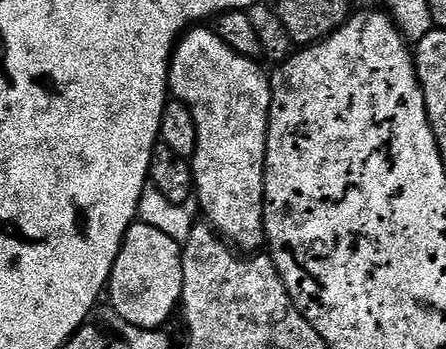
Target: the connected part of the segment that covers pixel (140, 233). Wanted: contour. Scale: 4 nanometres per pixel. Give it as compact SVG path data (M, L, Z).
M138 221L132 223L127 230L127 236L123 238L119 256L111 270L110 295L113 311L124 321L144 328L162 328L163 322L174 311L176 314L183 298L183 248L181 244L173 241L173 237L165 237L161 229L153 229L153 225L145 225Z

